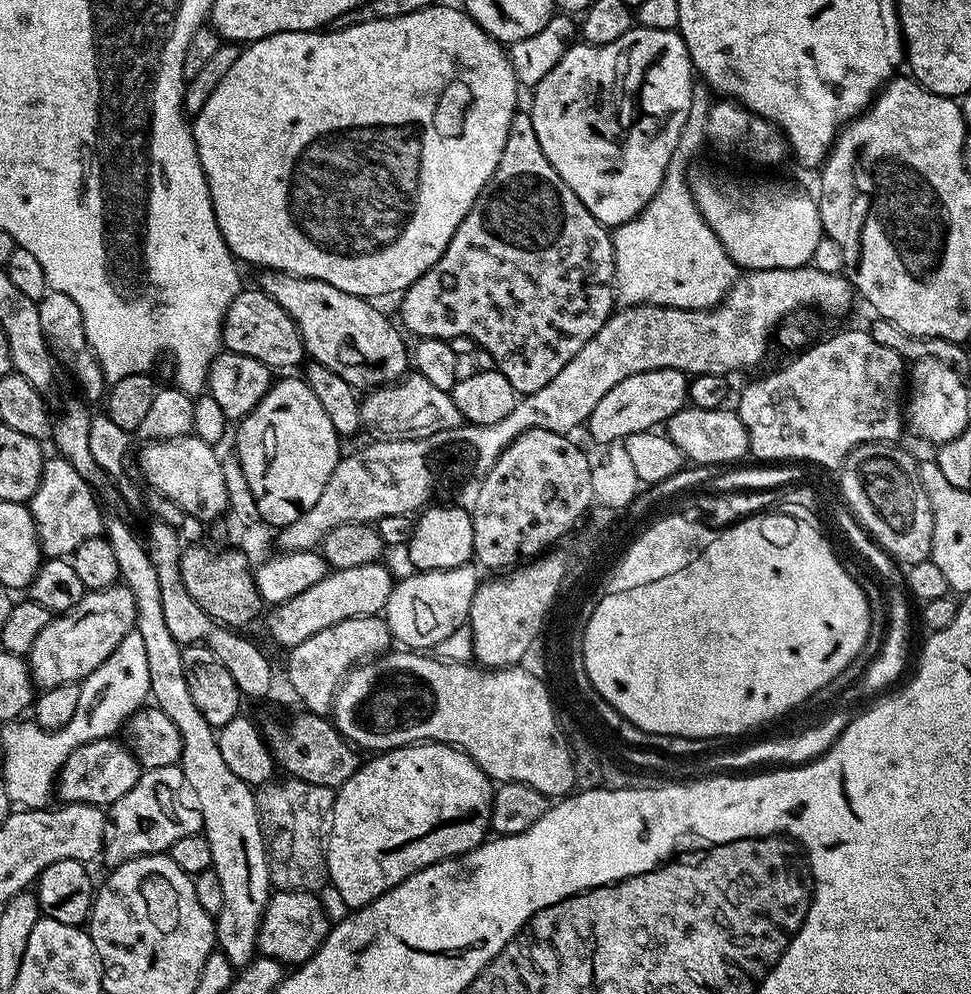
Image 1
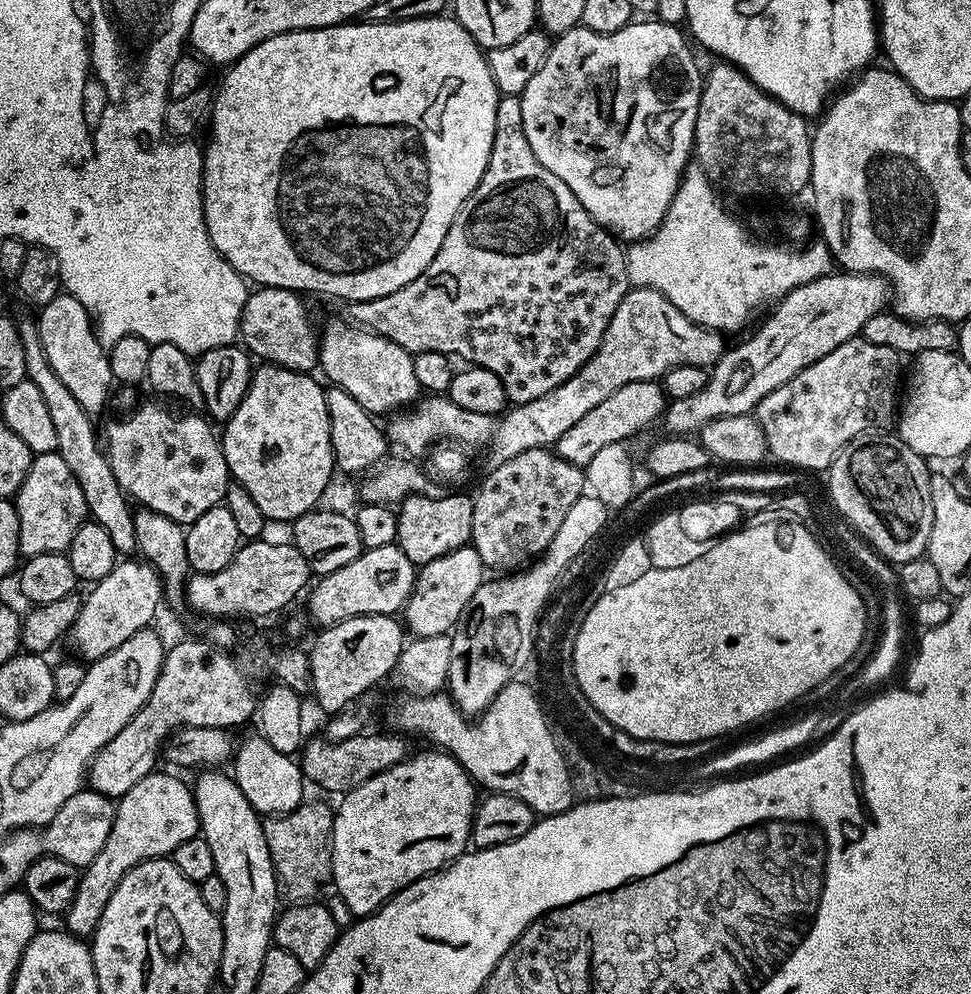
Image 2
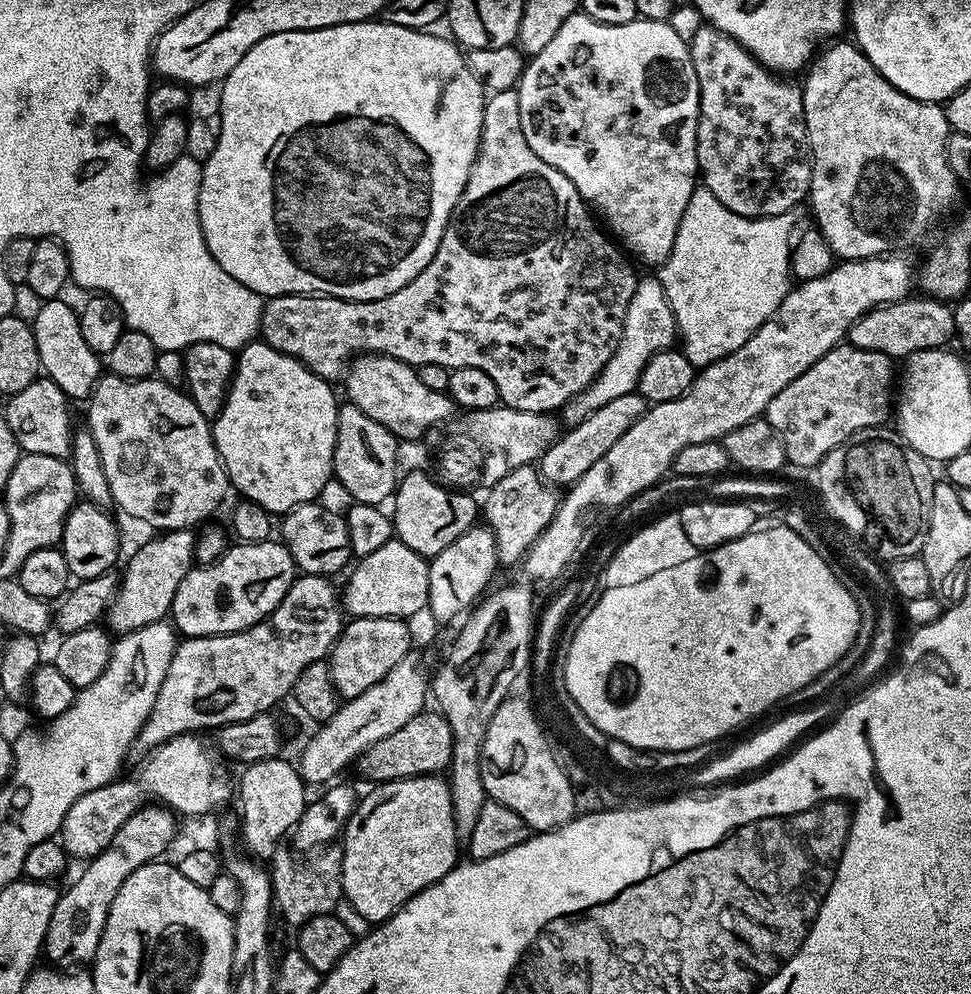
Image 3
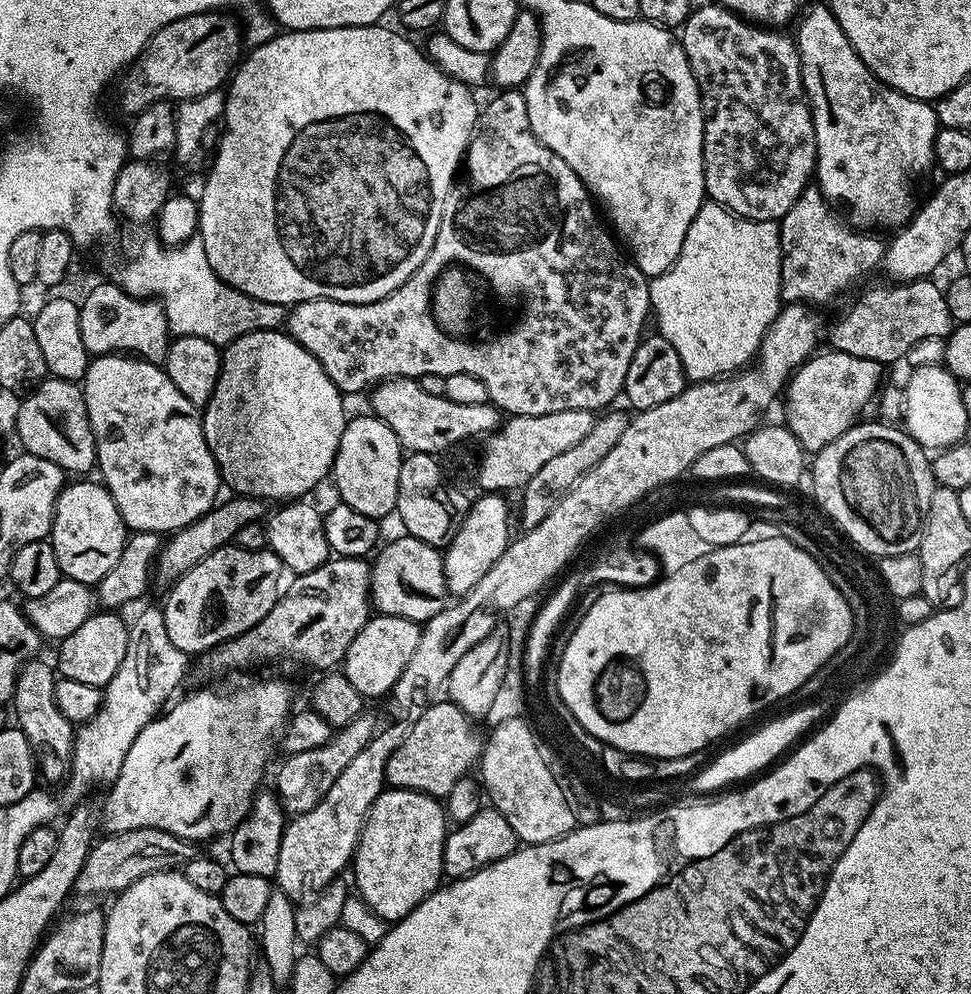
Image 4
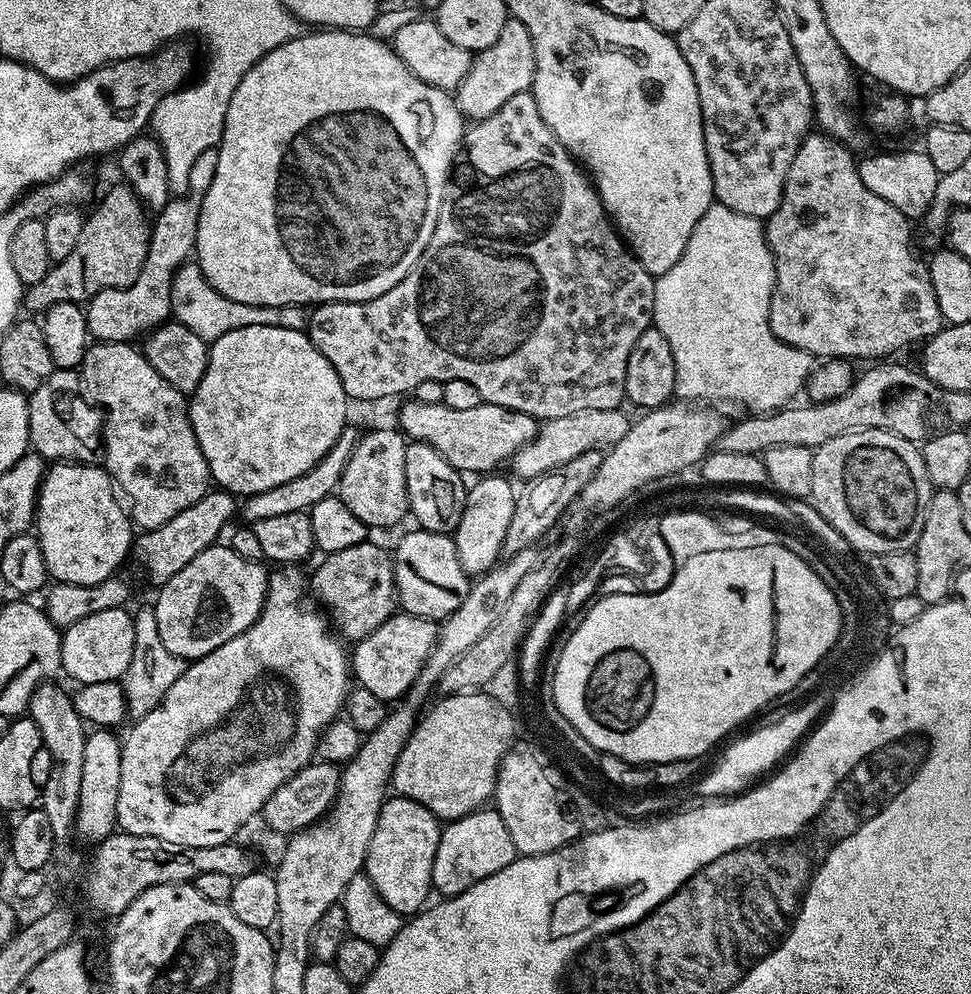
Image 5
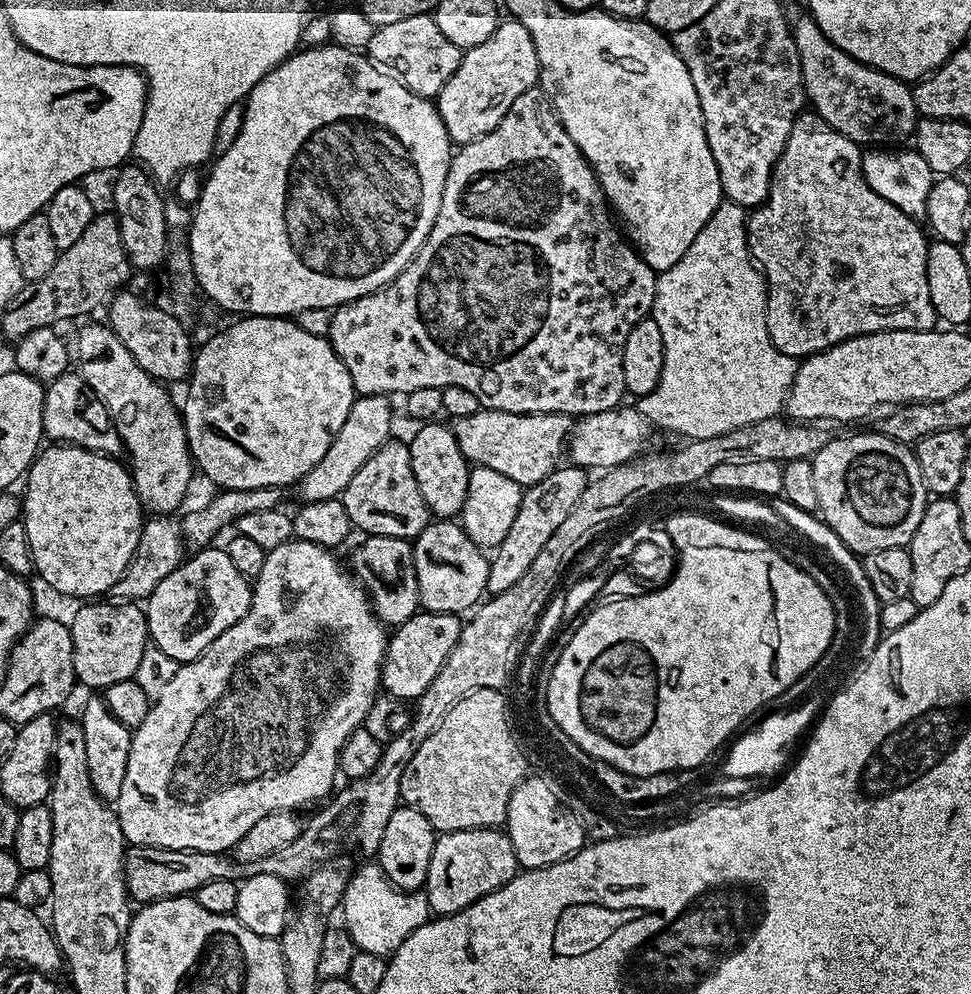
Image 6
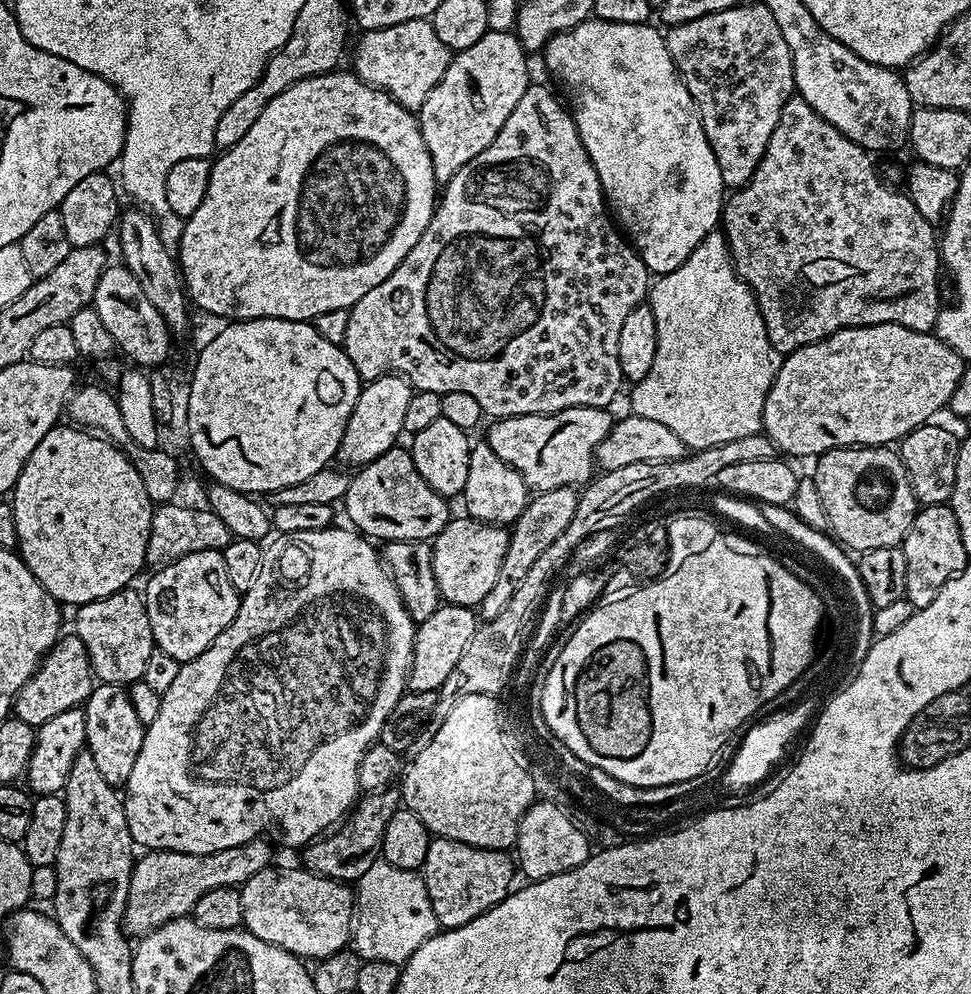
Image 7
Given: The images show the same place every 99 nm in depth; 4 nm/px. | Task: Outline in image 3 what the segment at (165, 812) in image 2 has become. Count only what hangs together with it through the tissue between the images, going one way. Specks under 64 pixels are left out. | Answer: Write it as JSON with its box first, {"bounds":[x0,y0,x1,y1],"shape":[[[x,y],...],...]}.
{"bounds":[42,804,178,970],"shape":[[[146,804],[126,820],[115,841],[109,844],[106,850],[102,850],[98,855],[83,865],[80,877],[60,892],[58,902],[54,906],[54,914],[50,914],[50,926],[46,930],[44,947],[42,949],[45,957],[49,956],[51,963],[61,970],[72,970],[77,966],[87,965],[96,959],[98,942],[102,938],[102,930],[106,926],[106,918],[110,914],[110,905],[114,902],[114,894],[118,894],[118,886],[134,874],[143,864],[151,864],[172,844],[172,839],[177,839],[178,820],[171,809],[160,804]]]}

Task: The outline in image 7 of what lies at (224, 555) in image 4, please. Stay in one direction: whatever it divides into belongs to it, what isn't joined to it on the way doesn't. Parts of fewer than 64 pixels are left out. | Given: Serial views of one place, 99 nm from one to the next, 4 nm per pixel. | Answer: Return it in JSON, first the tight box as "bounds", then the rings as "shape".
{"bounds":[142,551,241,662],"shape":[[[223,551],[186,554],[155,569],[151,575],[142,595],[155,647],[181,662],[198,658],[234,622],[240,609],[241,593],[230,586]]]}

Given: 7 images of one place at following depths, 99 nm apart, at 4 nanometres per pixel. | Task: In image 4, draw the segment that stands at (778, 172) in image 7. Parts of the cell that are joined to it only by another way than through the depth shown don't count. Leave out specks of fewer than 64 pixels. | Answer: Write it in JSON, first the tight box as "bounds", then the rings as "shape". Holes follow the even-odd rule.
{"bounds":[778,186,954,366],"shape":[[[809,186],[802,190],[802,194],[798,198],[798,202],[794,202],[794,206],[790,206],[790,210],[778,221],[780,225],[780,249],[782,250],[782,270],[780,271],[780,298],[784,304],[807,304],[809,306],[821,306],[820,304],[828,304],[835,298],[839,292],[844,292],[863,272],[868,272],[871,268],[879,269],[884,259],[885,241],[879,240],[879,235],[869,234],[864,230],[857,230],[851,223],[839,220],[835,216],[833,205],[825,200],[824,195],[820,193],[819,187]],[[935,279],[909,280],[907,282],[883,282],[877,288],[868,288],[860,300],[852,304],[852,309],[832,328],[831,347],[837,352],[854,354],[854,358],[870,358],[882,366],[900,360],[915,344],[923,340],[940,340],[951,336],[954,321],[947,306],[945,289],[935,284]]]}

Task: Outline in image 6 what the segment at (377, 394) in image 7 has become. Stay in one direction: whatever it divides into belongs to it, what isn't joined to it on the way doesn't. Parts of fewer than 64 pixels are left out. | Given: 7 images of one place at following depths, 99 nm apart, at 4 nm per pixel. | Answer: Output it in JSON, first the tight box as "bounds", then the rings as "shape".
{"bounds":[294,395,393,503],"shape":[[[357,395],[350,406],[350,414],[346,414],[346,422],[342,422],[342,430],[338,430],[330,442],[330,450],[322,454],[314,470],[296,481],[294,491],[303,503],[334,500],[344,493],[346,486],[350,486],[350,478],[354,478],[354,474],[358,474],[358,470],[362,470],[368,459],[393,435],[392,402],[386,396]]]}

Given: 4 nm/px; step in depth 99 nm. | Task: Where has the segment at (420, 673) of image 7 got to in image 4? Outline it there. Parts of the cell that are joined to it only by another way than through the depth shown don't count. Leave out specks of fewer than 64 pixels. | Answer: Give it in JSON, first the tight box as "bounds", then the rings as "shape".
{"bounds":[342,615,421,698],"shape":[[[373,615],[358,630],[358,638],[350,642],[350,650],[346,650],[342,661],[342,671],[346,678],[354,685],[354,690],[366,698],[372,696],[387,697],[392,687],[398,682],[402,670],[406,670],[406,662],[418,650],[418,638],[421,625],[415,620],[398,618],[397,616]]]}

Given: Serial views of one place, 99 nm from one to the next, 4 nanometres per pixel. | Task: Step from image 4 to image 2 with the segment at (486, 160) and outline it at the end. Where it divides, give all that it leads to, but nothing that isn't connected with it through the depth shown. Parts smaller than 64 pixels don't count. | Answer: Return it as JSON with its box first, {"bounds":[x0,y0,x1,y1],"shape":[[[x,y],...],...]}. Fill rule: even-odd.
{"bounds":[239,95,629,405],"shape":[[[501,95],[494,126],[496,129],[494,130],[494,146],[490,150],[490,162],[478,186],[458,210],[450,230],[446,230],[446,238],[442,238],[442,246],[438,254],[434,254],[430,266],[426,266],[426,270],[418,274],[414,282],[402,286],[402,290],[394,290],[394,294],[377,300],[349,303],[346,316],[349,321],[367,328],[369,332],[376,332],[390,342],[398,342],[398,346],[402,346],[407,352],[413,354],[441,352],[449,358],[461,356],[464,362],[471,362],[475,367],[494,370],[494,374],[502,378],[502,386],[506,386],[509,401],[517,405],[534,402],[534,398],[542,398],[542,394],[550,394],[550,390],[562,386],[566,378],[574,375],[595,354],[606,334],[606,326],[610,326],[610,318],[614,318],[614,310],[618,310],[618,302],[622,302],[622,298],[629,290],[628,257],[621,241],[584,209],[582,202],[574,198],[570,186],[566,186],[566,182],[562,182],[558,174],[550,174],[550,170],[546,170],[546,166],[542,166],[542,162],[534,158],[534,150],[530,150],[530,142],[526,142],[526,130],[522,126],[522,102],[519,96]],[[260,286],[249,291],[240,319],[239,339],[257,361],[260,359],[260,362],[275,364],[277,368],[305,374],[317,367],[320,359],[318,328],[317,325],[312,325],[312,316],[300,300],[303,300],[301,293],[291,292],[289,288]]]}

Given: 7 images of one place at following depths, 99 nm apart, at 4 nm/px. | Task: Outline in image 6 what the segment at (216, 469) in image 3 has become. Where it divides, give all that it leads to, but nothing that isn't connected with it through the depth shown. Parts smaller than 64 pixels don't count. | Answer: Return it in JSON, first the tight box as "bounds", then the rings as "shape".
{"bounds":[74,323,194,514],"shape":[[[107,323],[88,324],[80,332],[76,344],[74,340],[74,356],[80,359],[78,374],[94,390],[97,398],[106,406],[112,416],[114,426],[118,430],[120,440],[124,444],[124,452],[128,456],[132,474],[131,484],[135,486],[140,503],[152,514],[172,514],[175,508],[184,500],[188,487],[192,484],[194,461],[192,452],[188,449],[188,439],[184,429],[184,418],[181,409],[172,401],[172,396],[167,392],[165,385],[146,374],[138,362],[134,362],[134,354],[118,342],[118,334],[109,328]]]}

